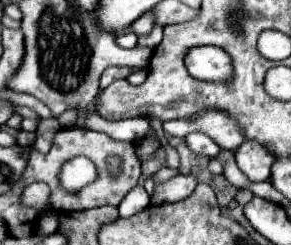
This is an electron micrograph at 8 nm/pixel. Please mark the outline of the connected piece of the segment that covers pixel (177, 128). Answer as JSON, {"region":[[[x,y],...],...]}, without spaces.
{"region":[[[217,110],[199,112],[189,120],[163,122],[163,130],[179,138],[185,138],[189,132],[203,132],[209,138],[213,138],[221,148],[227,148],[227,150],[235,150],[245,140],[235,120]]]}

